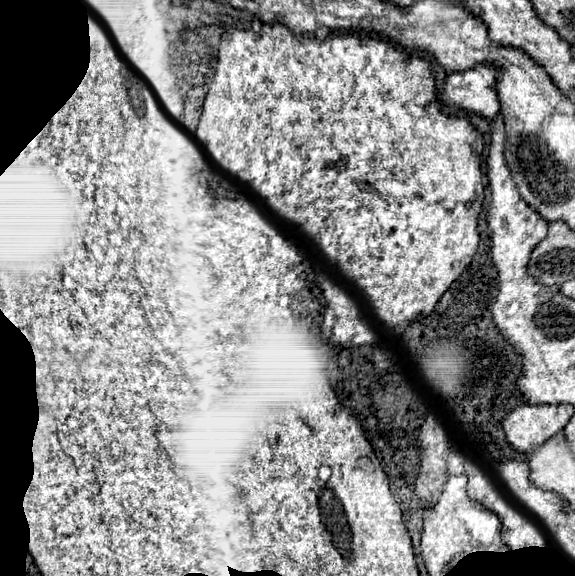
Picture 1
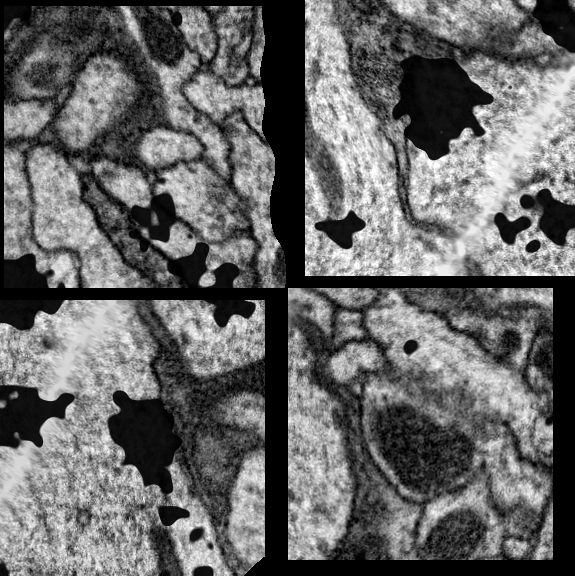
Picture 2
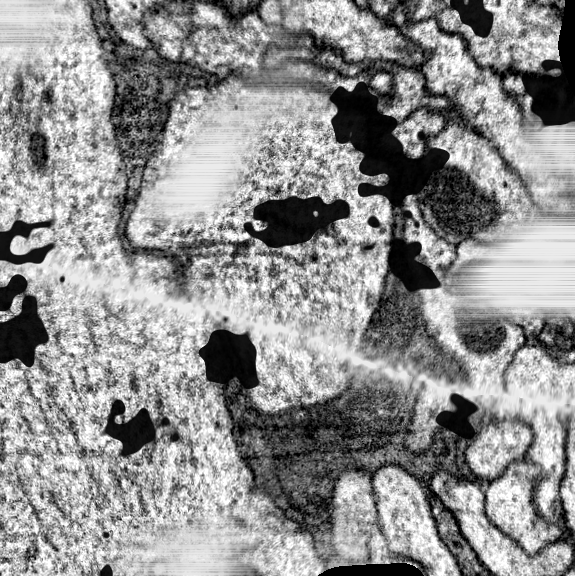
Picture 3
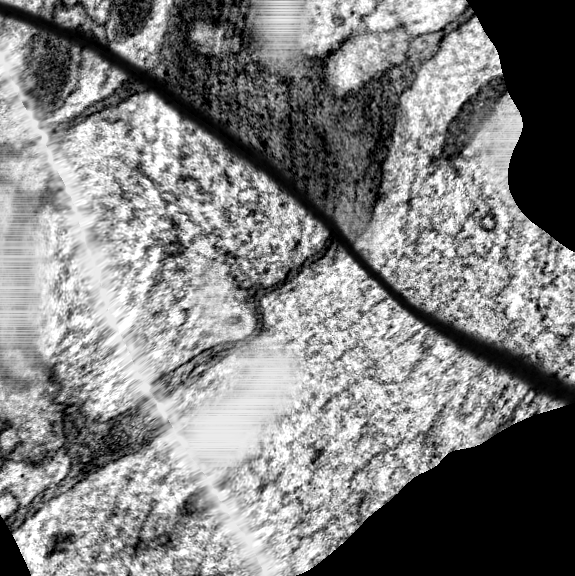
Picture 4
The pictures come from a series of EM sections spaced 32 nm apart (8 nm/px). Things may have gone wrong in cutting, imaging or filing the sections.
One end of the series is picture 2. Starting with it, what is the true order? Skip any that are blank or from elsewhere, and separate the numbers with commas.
2, 3, 4, 1

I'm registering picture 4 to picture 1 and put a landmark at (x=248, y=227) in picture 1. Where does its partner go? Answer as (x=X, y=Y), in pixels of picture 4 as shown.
(x=281, y=306)

